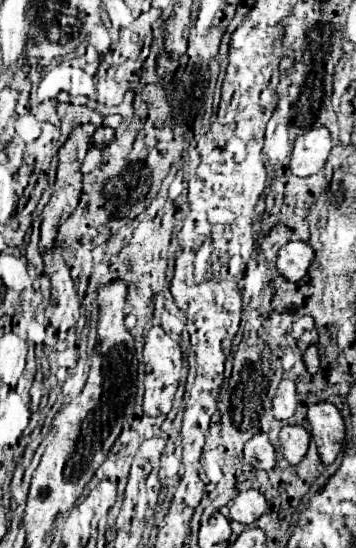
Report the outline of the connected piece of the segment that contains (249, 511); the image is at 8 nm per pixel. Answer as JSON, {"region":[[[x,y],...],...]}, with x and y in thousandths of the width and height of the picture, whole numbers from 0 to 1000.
{"region":[[[683,894],[643,920],[649,949],[677,956],[711,956],[750,931],[750,912],[728,894]]]}

